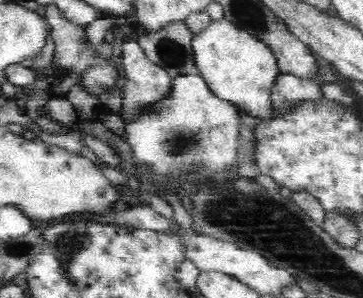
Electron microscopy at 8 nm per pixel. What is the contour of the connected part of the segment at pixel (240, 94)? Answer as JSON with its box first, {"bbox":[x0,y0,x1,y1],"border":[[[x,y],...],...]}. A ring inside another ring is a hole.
{"bbox":[192,16,281,121],"border":[[[224,16],[195,33],[192,48],[200,75],[218,98],[235,104],[242,115],[261,118],[262,121],[272,120],[270,94],[281,70],[277,58],[266,44]]]}

